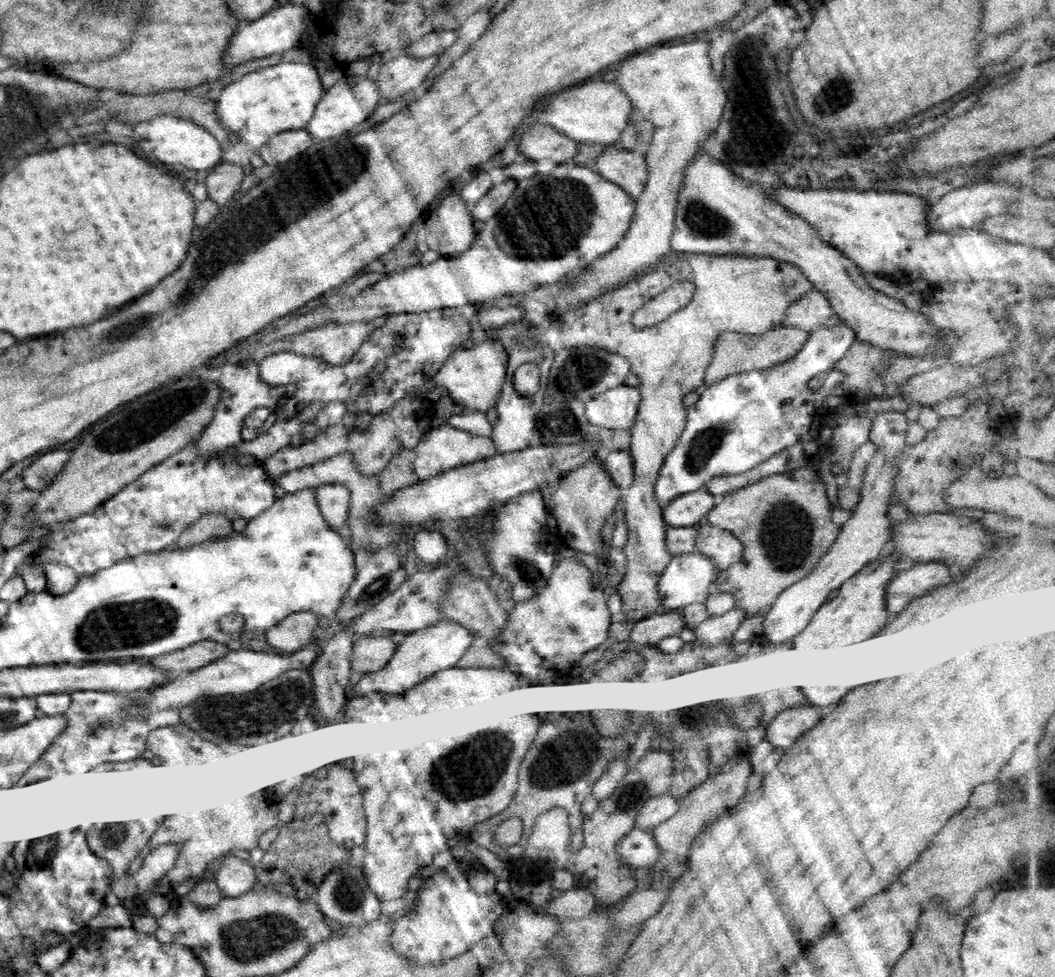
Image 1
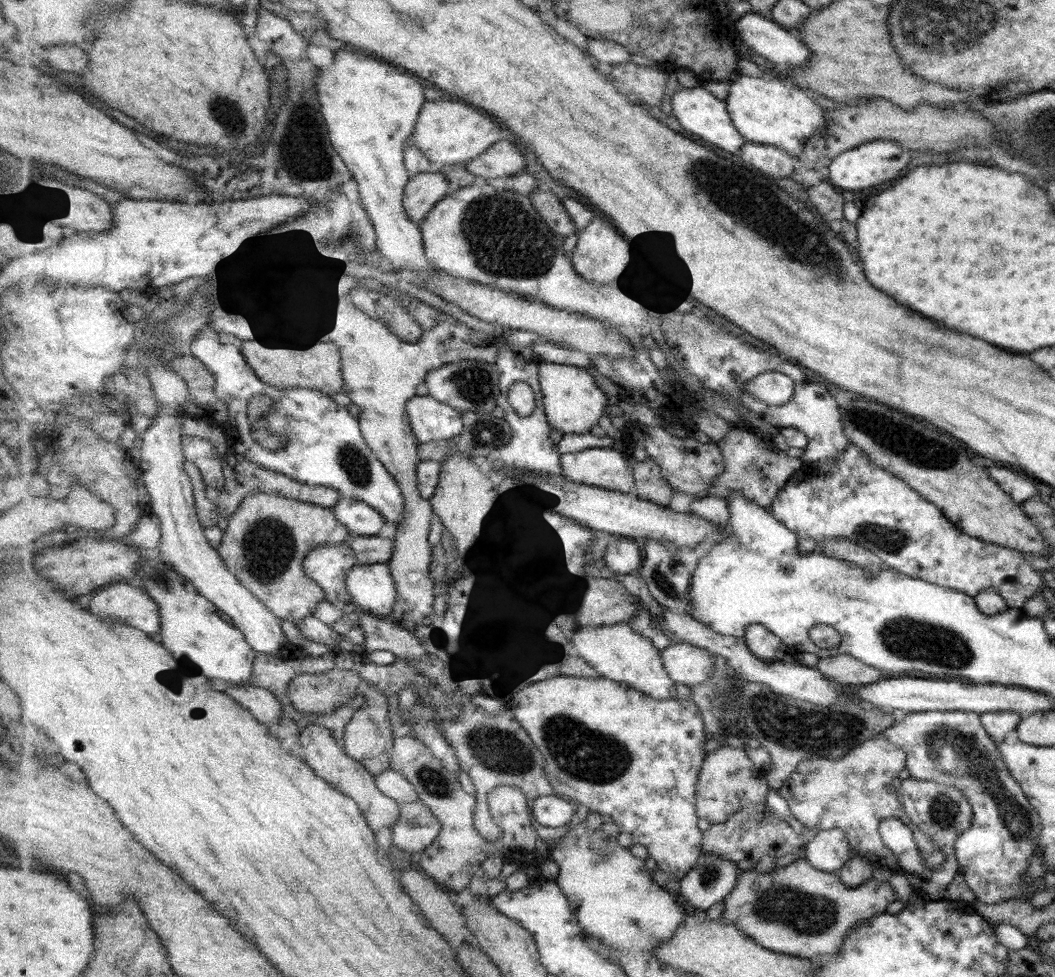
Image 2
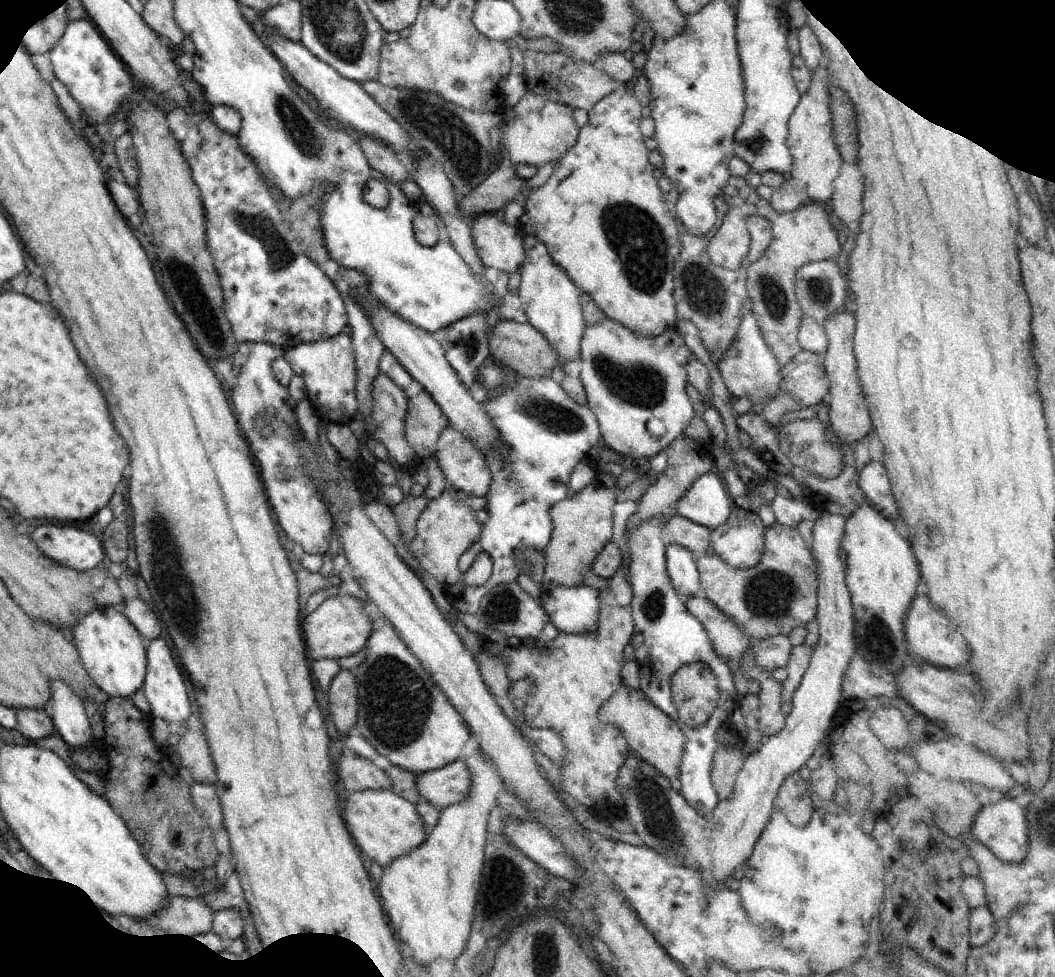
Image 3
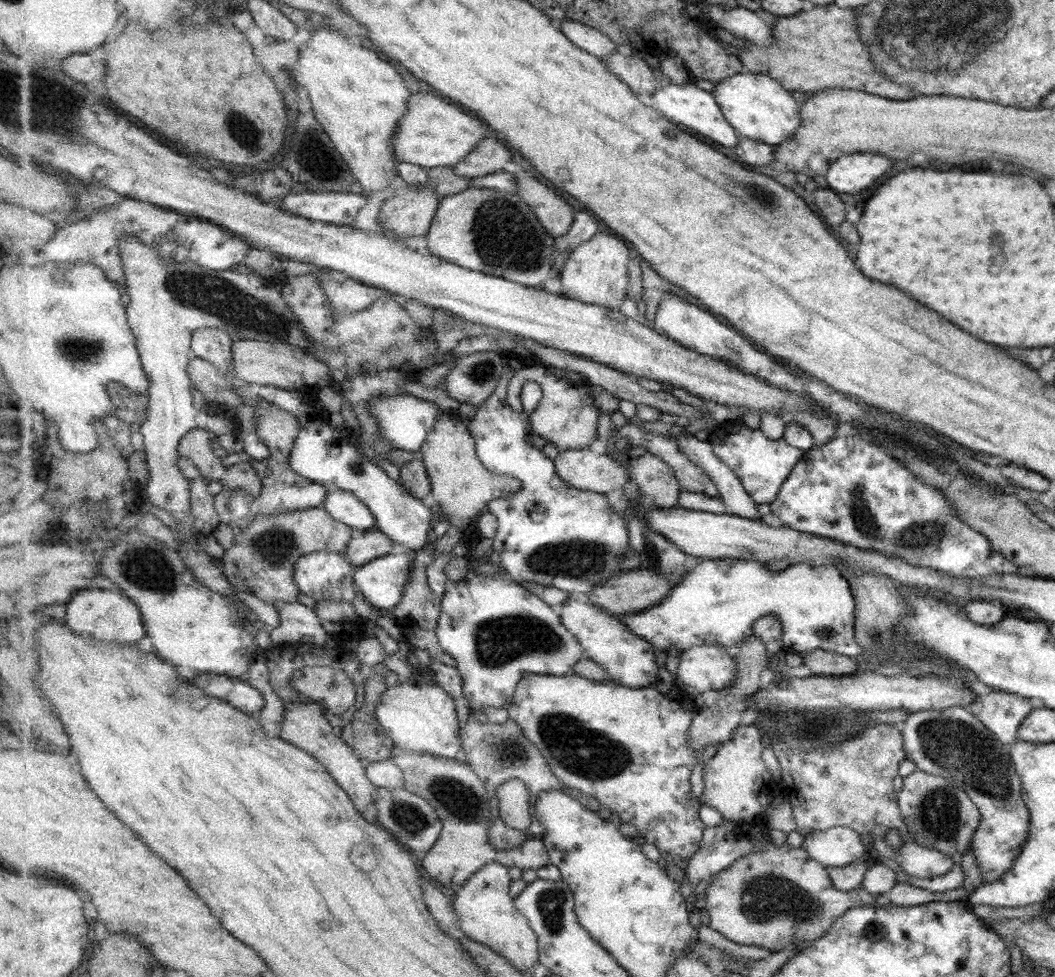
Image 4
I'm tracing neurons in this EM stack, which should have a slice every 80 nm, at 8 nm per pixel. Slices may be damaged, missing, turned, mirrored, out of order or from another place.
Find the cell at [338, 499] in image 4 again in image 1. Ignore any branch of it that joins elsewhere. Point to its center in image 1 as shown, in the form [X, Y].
[687, 510]

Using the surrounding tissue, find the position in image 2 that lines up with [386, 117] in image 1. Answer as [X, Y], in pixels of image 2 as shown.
[666, 130]

